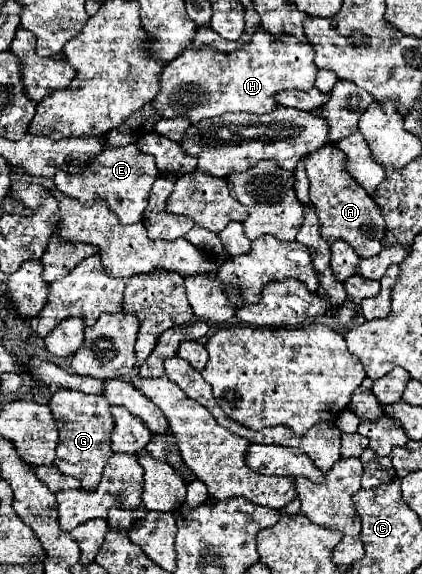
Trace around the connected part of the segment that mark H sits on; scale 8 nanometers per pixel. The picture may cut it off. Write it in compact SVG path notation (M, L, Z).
M262 25L254 31L254 41L250 45L242 45L234 53L214 53L212 49L194 49L186 47L182 55L178 55L170 65L164 67L160 77L160 91L154 97L154 109L170 119L170 117L186 117L190 123L198 123L202 119L218 117L230 111L248 111L248 113L270 113L278 107L274 97L286 89L306 91L316 83L318 67L314 63L314 49L308 41L300 41L294 35L272 35L262 29Z

